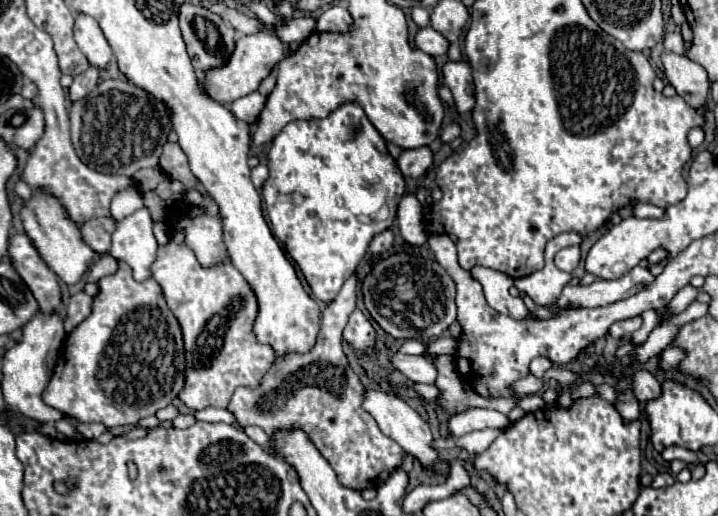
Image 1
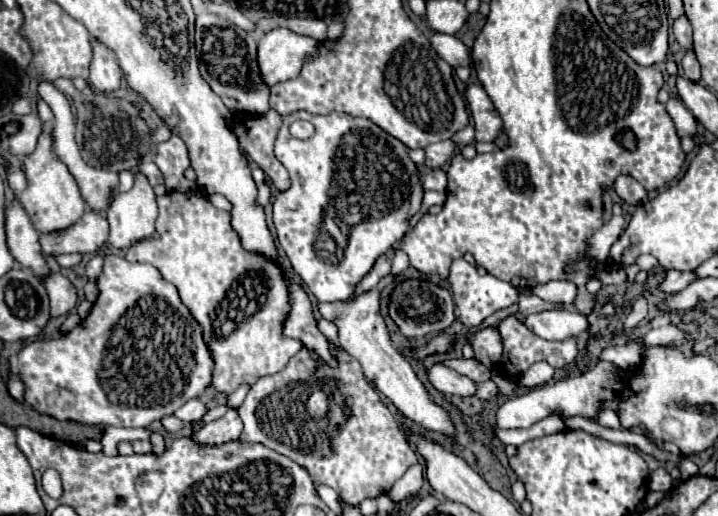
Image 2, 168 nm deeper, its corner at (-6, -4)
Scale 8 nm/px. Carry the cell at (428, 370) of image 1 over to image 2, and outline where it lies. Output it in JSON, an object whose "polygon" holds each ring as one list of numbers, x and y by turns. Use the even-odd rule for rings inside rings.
{"polygon":[[434,364,428,368,428,380,438,392,444,392,444,394,474,396,476,392,476,384,468,376,462,376,442,364]]}

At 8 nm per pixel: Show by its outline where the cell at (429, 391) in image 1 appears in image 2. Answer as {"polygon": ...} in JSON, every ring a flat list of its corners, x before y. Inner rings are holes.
{"polygon":[[486,380,486,382,480,382,480,384,476,386,476,394,474,394,474,396,476,396,478,400,486,402,486,400,492,400,496,394,498,394,496,384,494,384,492,380]]}

